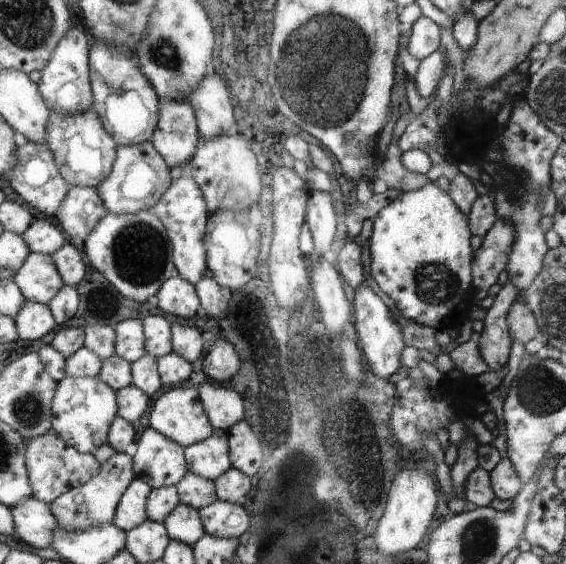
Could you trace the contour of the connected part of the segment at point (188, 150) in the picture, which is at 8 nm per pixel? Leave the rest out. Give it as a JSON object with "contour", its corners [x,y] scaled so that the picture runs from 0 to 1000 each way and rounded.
{"contour":[[[330,174],[320,181],[311,181],[309,177],[295,179],[297,183],[292,188],[283,188],[281,225],[277,225],[276,239],[269,245],[269,255],[290,277],[290,287],[297,291],[300,300],[325,293],[332,301],[352,254],[346,202]]]}

